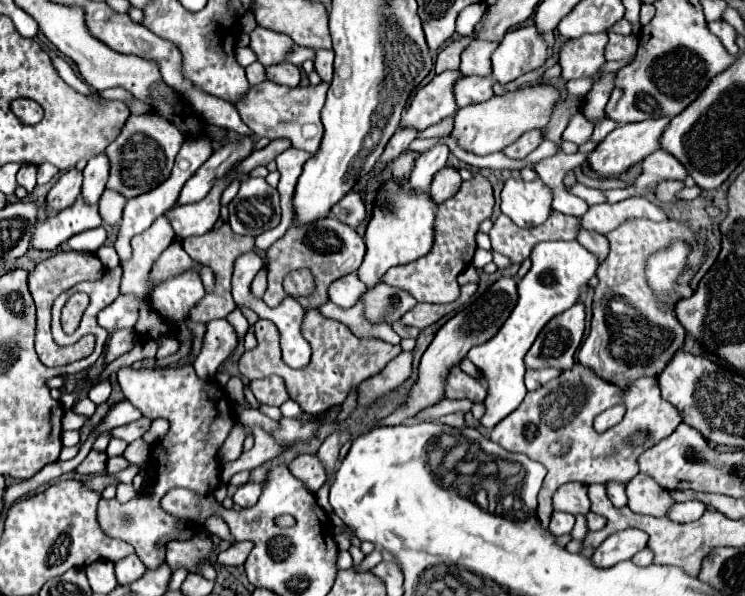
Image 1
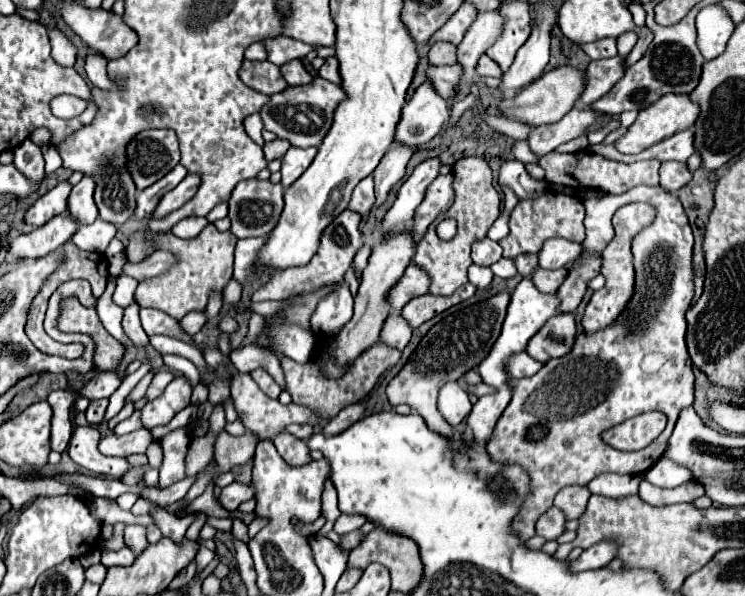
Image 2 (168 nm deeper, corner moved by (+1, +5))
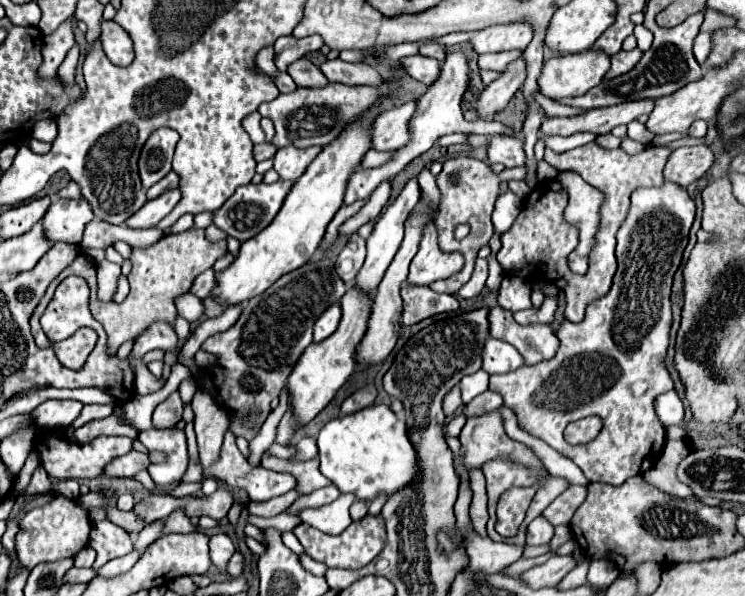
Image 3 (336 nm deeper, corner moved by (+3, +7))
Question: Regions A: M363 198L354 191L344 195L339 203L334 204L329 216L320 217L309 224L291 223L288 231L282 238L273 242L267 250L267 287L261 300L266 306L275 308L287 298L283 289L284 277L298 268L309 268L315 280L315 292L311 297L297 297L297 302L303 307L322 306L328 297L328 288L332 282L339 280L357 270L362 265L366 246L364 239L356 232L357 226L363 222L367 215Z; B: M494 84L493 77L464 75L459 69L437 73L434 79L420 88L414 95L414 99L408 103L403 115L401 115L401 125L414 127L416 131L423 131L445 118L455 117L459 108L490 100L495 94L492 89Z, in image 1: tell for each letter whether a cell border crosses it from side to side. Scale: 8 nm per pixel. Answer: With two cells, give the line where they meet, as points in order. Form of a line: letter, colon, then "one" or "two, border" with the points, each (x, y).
A: two, border (330, 214), (343, 223), (355, 229)
B: two, border (464, 76), (452, 87), (455, 102), (459, 107)

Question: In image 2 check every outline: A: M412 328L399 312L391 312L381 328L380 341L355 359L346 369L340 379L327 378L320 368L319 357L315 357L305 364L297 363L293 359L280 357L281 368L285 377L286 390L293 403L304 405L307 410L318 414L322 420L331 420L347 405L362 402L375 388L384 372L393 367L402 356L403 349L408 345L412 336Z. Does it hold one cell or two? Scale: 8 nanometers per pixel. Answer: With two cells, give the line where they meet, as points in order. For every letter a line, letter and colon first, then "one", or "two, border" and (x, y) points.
A: two, border (380, 339), (388, 346), (396, 348), (401, 352)

